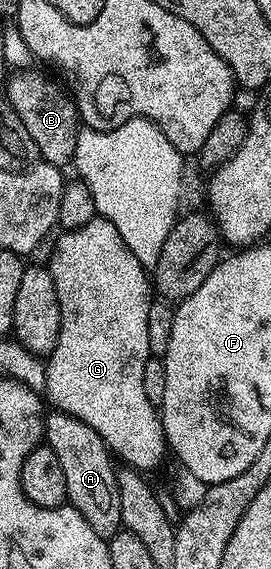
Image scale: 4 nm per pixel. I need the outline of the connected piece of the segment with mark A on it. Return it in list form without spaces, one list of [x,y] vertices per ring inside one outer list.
[[[53,410],[44,420],[44,439],[46,446],[54,449],[54,453],[58,456],[58,462],[62,464],[62,473],[66,473],[67,502],[78,513],[82,513],[86,525],[90,525],[90,529],[94,529],[98,537],[106,541],[111,539],[117,531],[121,530],[122,509],[118,509],[118,493],[120,492],[120,486],[116,480],[118,467],[112,452],[108,450],[108,445],[102,441],[102,437],[98,437],[98,433],[94,433],[94,429],[90,429],[90,425],[86,425],[78,417],[58,410]]]

